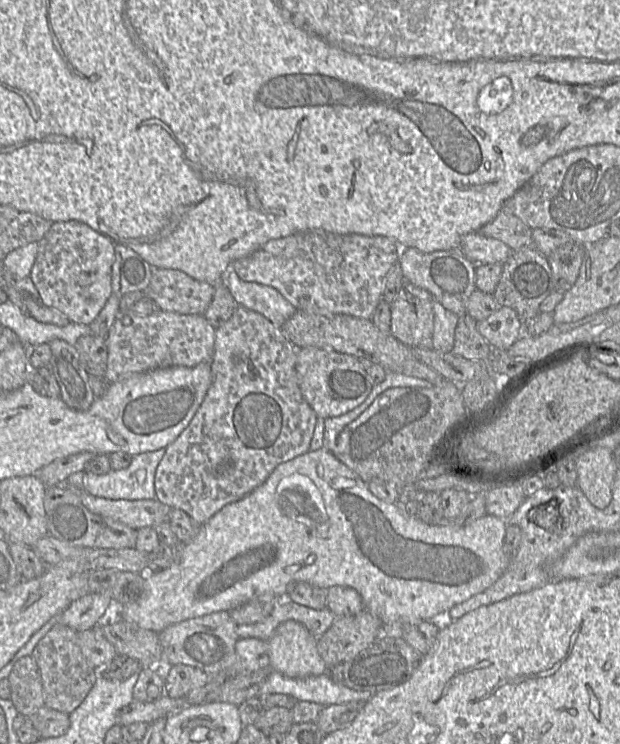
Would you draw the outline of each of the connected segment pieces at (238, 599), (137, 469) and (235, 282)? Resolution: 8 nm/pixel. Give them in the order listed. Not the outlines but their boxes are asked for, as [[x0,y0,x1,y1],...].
[[122,447,511,636],[83,448,166,499],[225,269,296,327]]

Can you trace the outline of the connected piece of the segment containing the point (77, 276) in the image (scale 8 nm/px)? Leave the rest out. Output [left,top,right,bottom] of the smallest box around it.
[30,221,115,325]

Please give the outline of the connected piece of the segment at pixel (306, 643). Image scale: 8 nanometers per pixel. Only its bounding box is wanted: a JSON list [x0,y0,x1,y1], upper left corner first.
[267,620,328,678]

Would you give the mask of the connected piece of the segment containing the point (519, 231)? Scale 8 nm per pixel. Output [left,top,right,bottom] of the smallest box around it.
[477,210,533,250]

